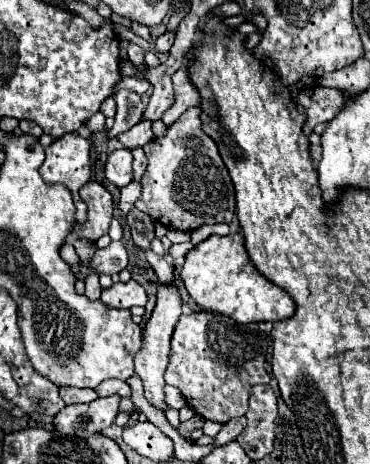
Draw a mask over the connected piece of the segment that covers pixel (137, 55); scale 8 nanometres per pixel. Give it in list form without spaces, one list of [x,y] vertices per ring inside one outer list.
[[[130,43],[130,47],[128,47],[128,59],[130,59],[136,67],[140,67],[140,69],[146,67],[146,65],[144,65],[144,49],[142,49],[140,45],[136,45],[136,43]]]

